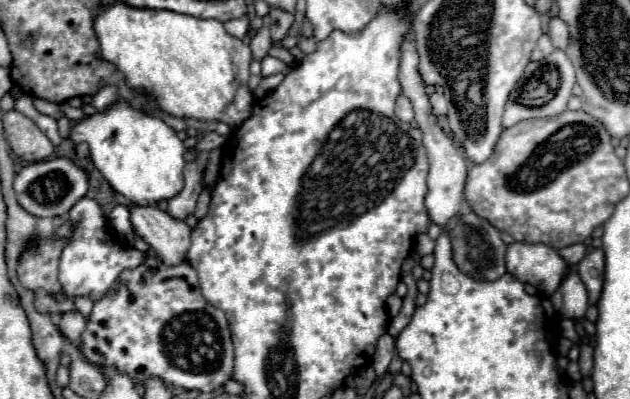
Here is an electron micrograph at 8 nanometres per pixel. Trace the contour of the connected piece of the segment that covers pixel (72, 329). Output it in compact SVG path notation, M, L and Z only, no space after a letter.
M74 311L74 313L62 313L60 315L60 321L58 321L58 331L70 339L78 349L82 349L82 331L86 327L86 317L80 313L80 311Z

